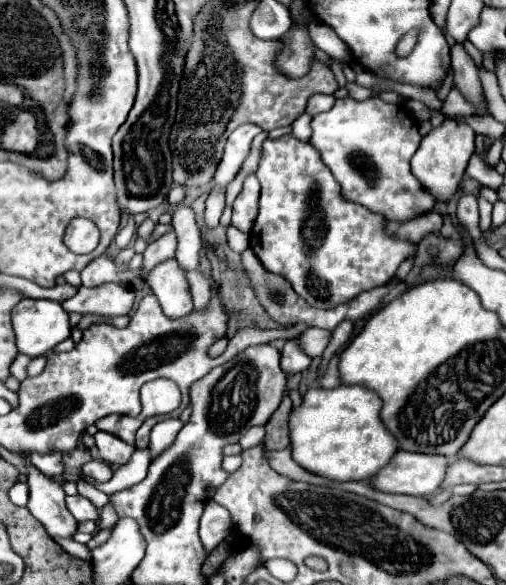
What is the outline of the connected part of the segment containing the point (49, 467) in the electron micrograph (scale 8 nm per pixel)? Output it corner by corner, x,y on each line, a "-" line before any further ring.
33,452
29,456
29,460
45,476
63,474
63,462
61,462
61,454
59,452
53,452
53,454
37,454
37,452

